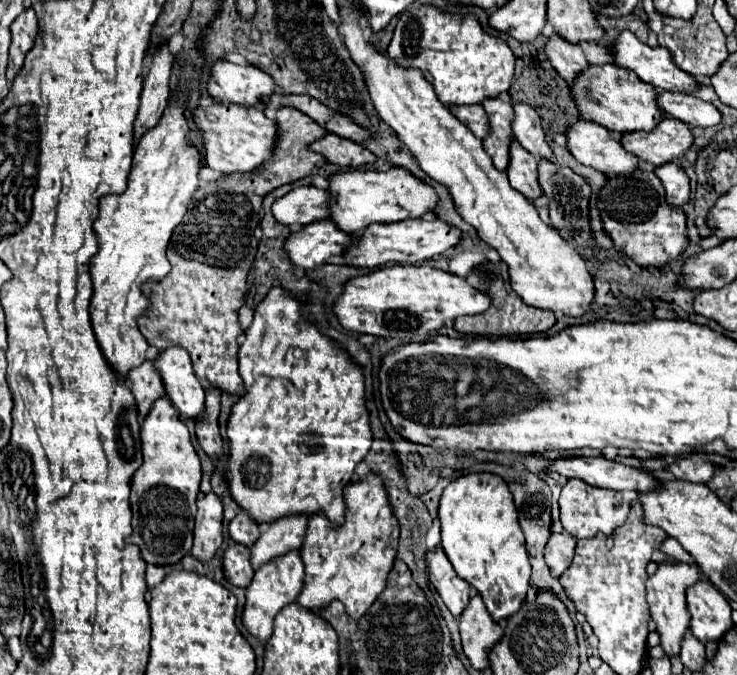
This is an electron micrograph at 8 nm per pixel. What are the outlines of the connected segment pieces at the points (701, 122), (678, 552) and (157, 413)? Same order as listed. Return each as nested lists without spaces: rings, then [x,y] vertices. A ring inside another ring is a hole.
[[[661,92],[659,106],[667,116],[673,116],[691,126],[715,126],[721,122],[721,112],[711,104],[703,102],[697,96],[683,92]]]
[[[668,538],[659,548],[662,552],[674,557],[675,559],[695,563],[694,558],[681,546],[674,538]]]
[[[145,360],[139,368],[133,368],[129,372],[129,380],[139,412],[149,414],[141,424],[143,464],[131,480],[133,534],[127,542],[141,548],[141,556],[145,562],[169,566],[181,562],[181,558],[191,550],[193,544],[195,502],[201,482],[201,464],[191,444],[191,434],[185,422],[177,416],[177,410],[171,406],[171,402],[167,402],[167,396],[163,396],[163,382],[159,382],[151,360]]]

